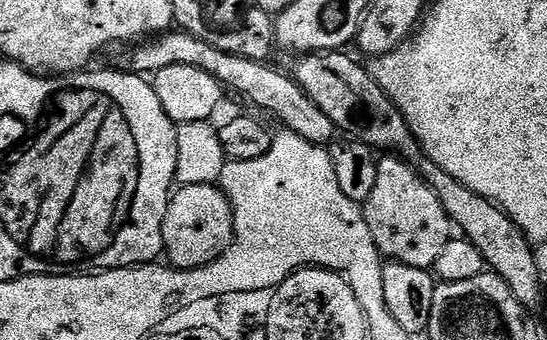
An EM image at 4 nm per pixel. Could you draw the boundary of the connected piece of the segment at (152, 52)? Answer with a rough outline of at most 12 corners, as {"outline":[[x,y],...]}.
{"outline":[[178,27],[131,53],[130,72],[201,67],[282,128],[327,147],[333,119],[295,78]]}

